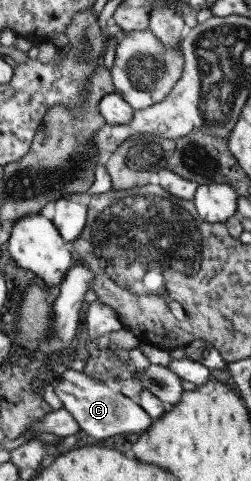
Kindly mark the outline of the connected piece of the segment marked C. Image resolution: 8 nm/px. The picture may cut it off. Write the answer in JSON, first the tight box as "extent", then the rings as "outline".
{"extent":[52,367,153,441],"outline":[[[70,367],[55,374],[52,384],[55,395],[61,401],[61,407],[73,416],[81,430],[97,441],[103,441],[114,435],[127,435],[127,433],[141,435],[153,422],[139,404],[121,394],[115,386],[89,378]]]}

